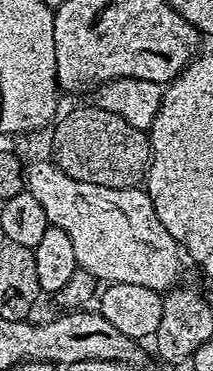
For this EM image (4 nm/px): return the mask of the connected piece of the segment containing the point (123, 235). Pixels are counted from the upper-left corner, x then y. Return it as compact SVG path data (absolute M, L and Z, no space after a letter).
M51 158L27 164L26 189L42 201L49 224L69 235L77 268L90 273L101 284L146 285L146 289L161 293L179 284L176 282L180 279L182 248L166 233L166 225L158 221L147 190L90 185L62 173Z

